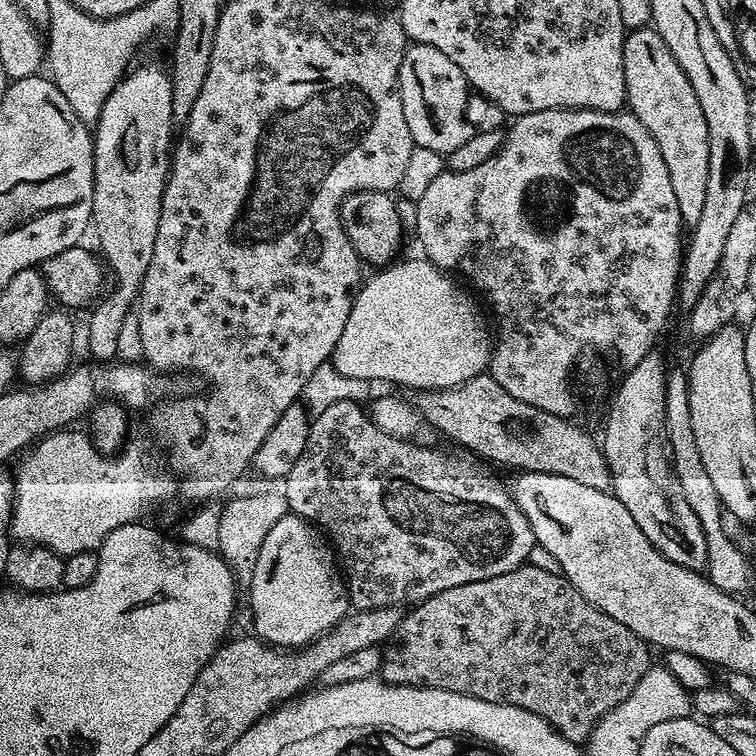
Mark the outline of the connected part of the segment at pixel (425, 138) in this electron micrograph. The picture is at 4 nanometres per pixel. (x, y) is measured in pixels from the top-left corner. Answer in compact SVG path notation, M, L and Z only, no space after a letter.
M409 43L404 49L402 66L400 67L400 97L402 98L402 114L406 114L406 126L410 126L410 134L415 147L434 150L447 154L465 145L473 136L470 122L466 122L466 102L470 95L468 79L442 54L442 50L434 50L429 44Z

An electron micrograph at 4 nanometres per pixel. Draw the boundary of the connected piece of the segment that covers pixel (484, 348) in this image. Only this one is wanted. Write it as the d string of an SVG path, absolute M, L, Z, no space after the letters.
M427 258L419 259L420 260L401 259L399 262L393 262L381 267L379 270L373 271L376 273L374 273L369 280L367 277L367 279L361 283L360 291L356 293L352 301L350 318L346 318L346 330L342 330L342 338L338 338L338 346L332 351L330 363L337 368L338 374L344 374L348 378L364 379L369 382L385 380L388 384L401 384L404 388L429 390L457 387L460 383L470 382L475 376L482 375L486 372L488 361L492 358L492 345L494 340L490 335L489 321L488 324L484 321L484 316L480 313L479 306L476 305L477 297L473 295L467 287L464 287L465 289L459 288L459 286L455 284L457 281L453 279L449 273L431 264Z

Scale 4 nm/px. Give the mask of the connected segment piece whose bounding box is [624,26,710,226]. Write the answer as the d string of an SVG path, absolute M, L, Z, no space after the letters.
M651 26L629 31L625 35L624 77L628 95L627 107L654 138L662 154L662 162L666 162L666 170L670 170L670 183L674 185L674 198L678 198L678 210L682 214L685 225L694 226L698 222L698 217L702 215L702 205L706 199L706 178L710 175L710 142L706 130L706 114L702 114L698 94L694 94L694 86L690 86L690 78L686 78L674 54L670 54L670 46L662 42L656 29Z

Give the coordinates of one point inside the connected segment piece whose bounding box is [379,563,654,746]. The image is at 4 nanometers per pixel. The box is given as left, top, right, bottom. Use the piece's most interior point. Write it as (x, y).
(529, 639)

